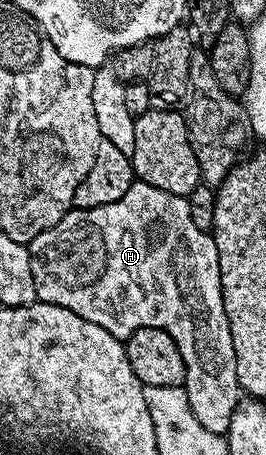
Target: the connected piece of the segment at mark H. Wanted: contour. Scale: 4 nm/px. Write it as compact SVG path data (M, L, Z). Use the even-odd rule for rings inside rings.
M135 181L127 189L127 193L123 193L123 197L119 197L119 201L115 201L111 205L69 210L54 227L39 233L39 237L35 237L27 246L31 257L31 277L35 277L35 293L40 302L59 305L63 309L71 309L71 313L75 313L79 317L107 329L107 333L111 333L111 337L120 340L134 335L140 327L158 327L167 333L171 333L175 345L179 345L179 353L183 353L183 361L185 362L183 388L187 395L187 401L190 402L190 411L194 413L196 420L205 429L219 435L226 434L232 414L235 413L243 392L238 387L237 378L235 377L235 349L231 341L231 329L229 328L227 313L221 296L221 274L219 273L217 246L210 232L199 230L198 226L191 221L186 196L172 195L163 189L155 189L155 185Z

